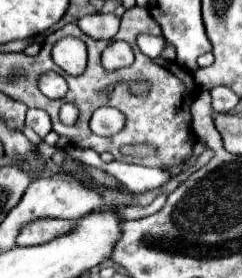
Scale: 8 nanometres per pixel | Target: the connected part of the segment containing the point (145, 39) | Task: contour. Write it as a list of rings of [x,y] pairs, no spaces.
[[[138,35],[136,43],[138,43],[138,47],[140,47],[140,51],[142,51],[144,55],[148,55],[148,57],[158,57],[158,55],[156,55],[156,43],[160,43],[160,39],[162,39],[162,37],[154,37],[154,35]]]

